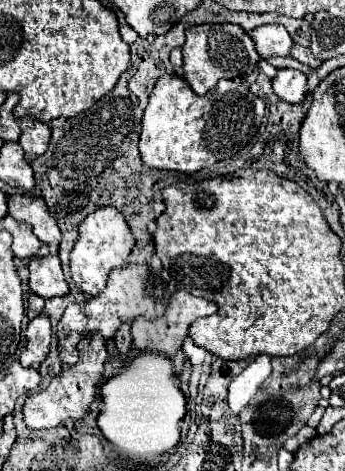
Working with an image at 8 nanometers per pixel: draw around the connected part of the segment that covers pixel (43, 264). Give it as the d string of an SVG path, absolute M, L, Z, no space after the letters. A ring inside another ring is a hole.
M45 256L45 258L31 258L29 262L29 288L41 296L41 298L55 298L55 296L67 296L69 286L65 282L61 260L57 256Z

